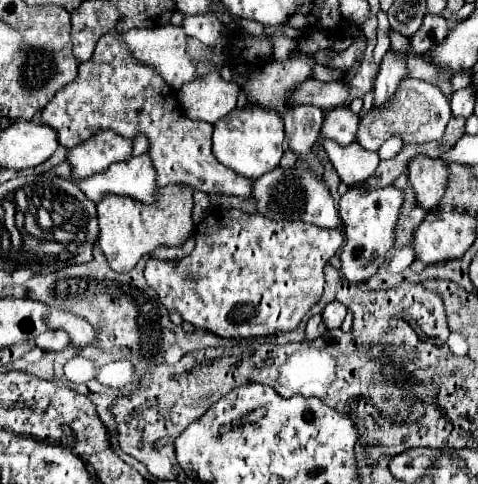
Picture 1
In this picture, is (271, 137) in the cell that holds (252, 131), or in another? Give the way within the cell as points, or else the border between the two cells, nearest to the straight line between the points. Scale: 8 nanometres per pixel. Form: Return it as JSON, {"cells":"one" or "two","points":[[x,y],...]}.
{"cells":"one","points":[[262,137]]}

